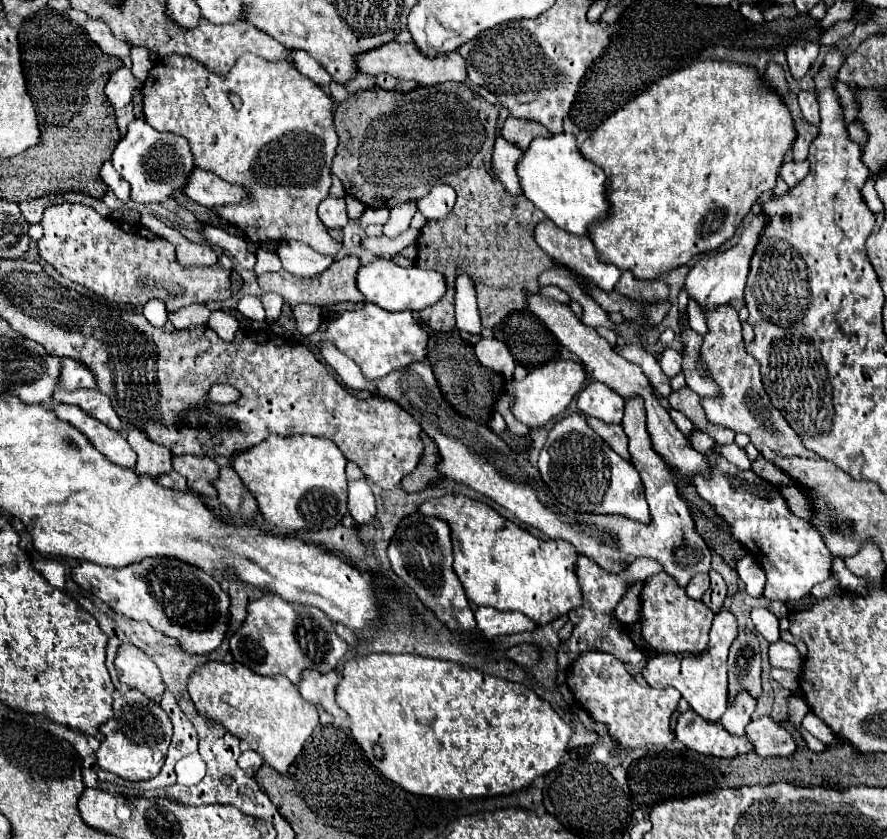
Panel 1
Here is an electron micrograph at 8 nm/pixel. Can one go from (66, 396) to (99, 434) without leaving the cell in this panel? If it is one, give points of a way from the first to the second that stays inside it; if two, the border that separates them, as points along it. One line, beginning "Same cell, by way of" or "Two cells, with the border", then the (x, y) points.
Two cells, with the border (53, 403), (77, 405), (80, 409), (87, 412), (89, 416), (96, 418), (99, 422), (103, 422), (109, 428), (123, 431)

